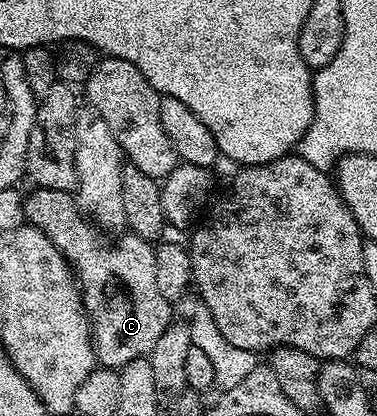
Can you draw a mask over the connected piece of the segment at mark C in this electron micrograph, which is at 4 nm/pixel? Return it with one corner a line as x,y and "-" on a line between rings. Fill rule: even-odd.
33,188
33,189
30,189
30,191
31,191
30,194
26,193
24,195
24,198
23,198
23,201
25,203
24,221
26,223
28,223
28,225
34,226
35,228
39,228
40,230
42,230
42,232
44,232
44,234
47,236
47,240
51,240
51,244
55,244
55,248
59,248
59,252
69,262
69,265
70,265
70,267
71,267
71,269
72,269
72,271
73,271
73,273
76,277
77,285
81,287
81,303
83,303
84,306
85,306
85,315
89,317
89,328
93,332
93,348
94,348
94,351
95,351
96,361
98,363
100,363
100,365
102,365
102,366
108,366
110,368
120,368
122,366
126,366
126,364
128,362
130,362
131,360
135,360
136,358
146,357
151,352
151,348
155,348
155,344
158,342
159,336
163,336
163,332
167,332
167,328
169,327
170,322
174,321
174,318
175,318
174,307
171,305
171,303
169,303
167,301
167,299
165,299
163,297
163,295
161,293
159,293
159,287
157,287
157,283
155,281
155,246
154,246
154,243
152,241
150,241
150,239
140,238
138,234
130,234
128,232
122,233
120,236
117,236
117,237
122,236
122,238
117,238
117,239
114,240
114,242
108,242
108,240
105,239
105,238
108,238
108,237
105,237
97,229
97,227
94,226
92,222
88,221
86,219
85,215
81,213
81,208
80,208
80,206
77,205
77,199
76,199
76,197
74,197
74,195
72,193
66,192
64,190
42,190
40,188
-
121,286
122,286
123,289
125,289
125,298
129,302
121,302

